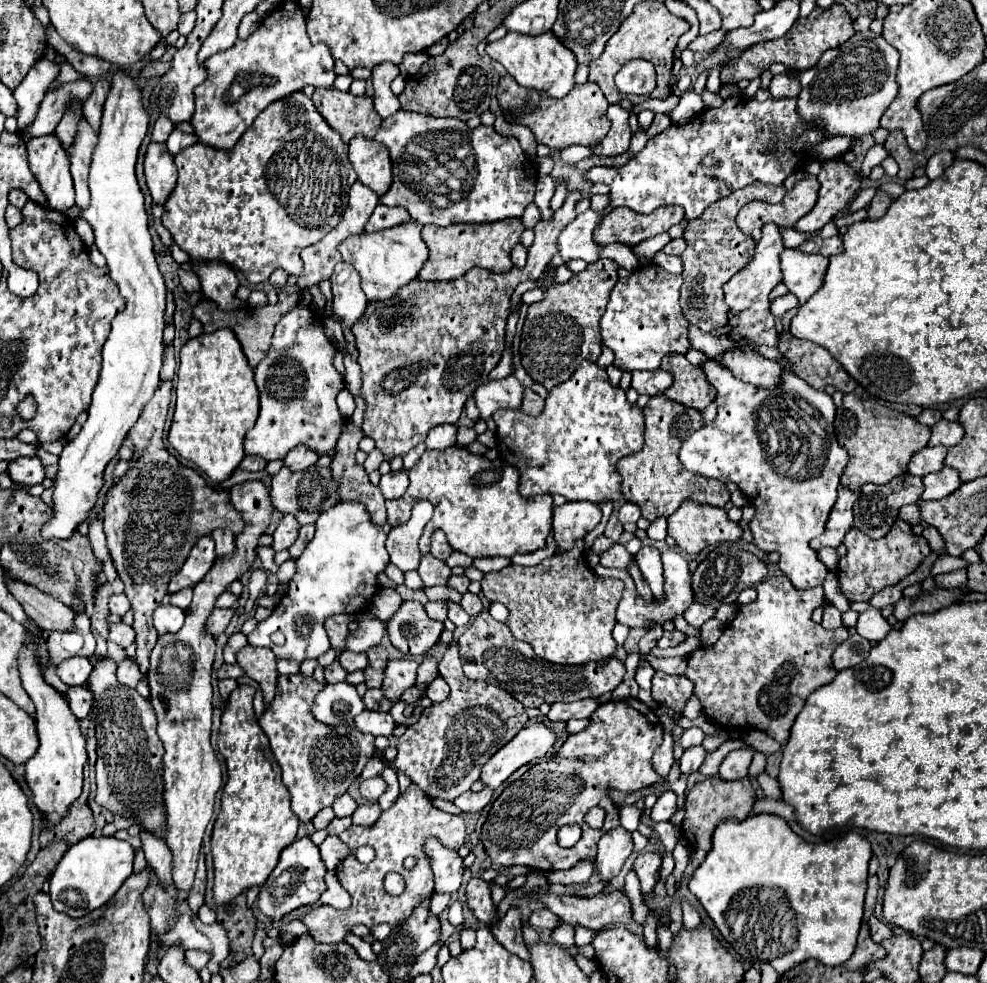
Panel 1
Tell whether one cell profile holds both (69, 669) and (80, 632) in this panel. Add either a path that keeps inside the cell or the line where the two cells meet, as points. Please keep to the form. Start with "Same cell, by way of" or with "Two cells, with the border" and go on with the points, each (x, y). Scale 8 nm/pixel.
Two cells, with the border (70, 686), (60, 680), (60, 677), (57, 675), (57, 667), (64, 660), (74, 658), (74, 656), (89, 659)

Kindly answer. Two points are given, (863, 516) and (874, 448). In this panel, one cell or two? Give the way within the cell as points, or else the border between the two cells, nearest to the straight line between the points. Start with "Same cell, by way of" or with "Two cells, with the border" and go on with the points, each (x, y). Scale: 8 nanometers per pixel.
Two cells, with the border (859, 493), (864, 484), (888, 484), (896, 476), (907, 473)

